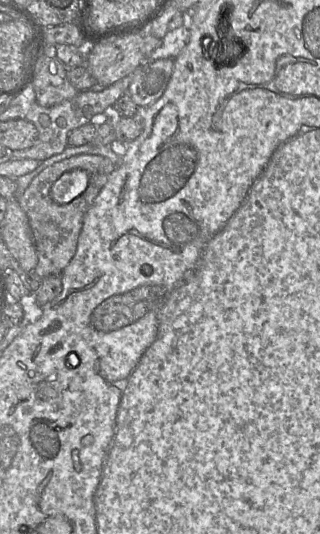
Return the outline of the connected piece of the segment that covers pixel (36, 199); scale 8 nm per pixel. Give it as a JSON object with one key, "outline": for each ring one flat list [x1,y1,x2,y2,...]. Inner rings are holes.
{"outline":[[79,154,56,162,42,170,17,197,17,201,26,213,32,230,37,253,37,265,34,272,42,279,52,275,61,275,76,253,78,238,83,226,83,219,106,184,116,165,108,158,95,154],[73,169,83,169,88,173,86,190,68,204,60,205,51,198,53,183,64,173]]}

